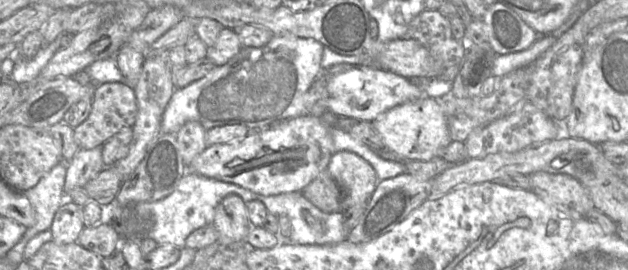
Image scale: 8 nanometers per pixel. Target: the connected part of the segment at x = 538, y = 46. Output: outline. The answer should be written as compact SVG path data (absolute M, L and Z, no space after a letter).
M553 35L539 36L539 38L527 49L510 54L497 55L492 67L492 76L501 78L507 73L531 64L548 48L557 38Z

